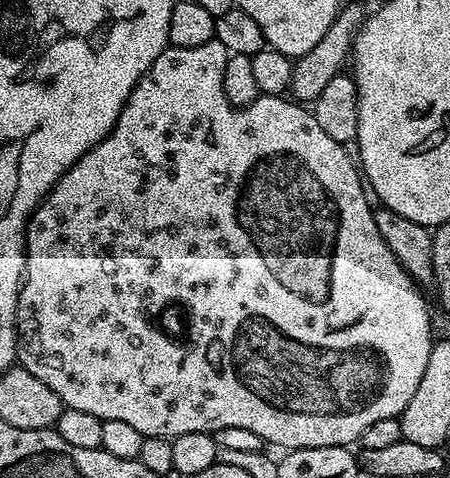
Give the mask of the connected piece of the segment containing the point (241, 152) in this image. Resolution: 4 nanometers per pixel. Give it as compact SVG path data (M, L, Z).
M214 38L214 39L213 39L213 40L212 40L212 41L208 41L208 42L207 42L207 43L205 43L205 44L204 44L204 45L196 45L196 46L195 46L195 47L194 47L194 48L192 48L192 49L180 49L180 48L179 48L179 47L171 47L171 46L169 46L169 45L168 45L168 46L167 46L167 47L166 47L166 48L165 48L165 49L164 49L164 50L163 50L163 51L162 51L162 52L161 52L161 53L160 53L160 57L156 57L156 58L155 58L155 59L152 59L152 60L150 60L150 65L149 65L149 67L147 67L147 68L145 68L145 70L143 70L143 72L142 72L142 76L141 76L141 77L140 77L140 81L139 81L139 82L138 82L138 83L136 83L136 84L135 84L135 85L134 85L134 87L133 87L133 89L131 89L131 90L130 90L130 92L129 92L129 94L130 94L130 95L129 95L129 97L128 97L128 101L127 101L127 102L126 102L126 104L125 104L125 105L124 105L124 109L123 109L123 110L122 110L122 111L121 111L121 113L120 113L120 117L119 117L119 118L118 118L118 123L117 123L117 125L116 125L116 126L115 126L115 127L111 127L111 129L110 129L110 132L109 132L109 133L108 133L108 137L104 137L104 138L103 138L103 139L101 139L101 141L100 141L100 142L99 142L99 143L97 143L97 144L96 144L96 145L95 145L95 147L93 147L93 148L92 148L92 149L91 149L91 150L90 150L90 151L89 151L89 152L88 152L88 154L87 154L87 155L85 155L85 156L84 156L84 157L80 157L80 158L79 158L79 159L77 159L77 160L76 160L76 162L75 162L75 163L74 163L74 164L72 164L72 165L71 165L71 167L69 167L69 169L68 169L68 170L66 170L66 171L65 171L65 172L64 172L64 174L63 174L63 175L62 175L62 176L61 176L61 177L60 177L60 181L59 181L59 182L58 182L58 183L57 183L57 184L56 184L56 186L55 186L55 187L53 187L53 188L52 188L52 189L51 189L51 190L50 190L50 192L48 192L48 193L47 193L47 195L46 195L46 196L44 196L44 198L43 198L43 199L42 199L42 201L41 201L41 203L39 203L39 204L38 204L38 207L37 207L37 209L35 209L35 211L34 211L34 213L33 213L33 215L31 215L31 217L30 217L30 222L29 222L29 223L27 223L27 225L26 225L26 273L25 273L25 276L24 276L24 278L23 278L23 280L22 280L22 290L21 290L21 291L19 291L19 293L18 293L18 322L17 322L17 324L16 324L16 359L17 359L17 362L18 362L18 363L19 363L19 364L20 364L20 366L22 366L22 367L23 367L23 368L24 368L24 369L28 369L28 373L32 373L32 377L37 377L37 378L38 378L38 379L39 379L39 380L40 380L40 381L44 381L44 385L48 385L48 389L52 389L52 393L56 393L56 397L60 397L60 401L61 401L61 402L62 402L62 405L63 405L63 408L67 408L67 407L71 407L71 408L72 408L72 409L80 409L80 410L82 410L82 412L84 412L84 413L92 413L92 417L100 417L100 418L101 418L101 419L103 419L103 420L104 420L104 419L107 419L107 420L108 420L108 421L124 421L124 422L125 422L125 423L127 423L127 424L128 424L128 425L133 425L133 426L134 426L134 428L136 428L136 429L137 429L137 431L139 431L139 433L140 433L140 434L142 434L142 435L143 435L143 436L144 436L144 437L145 437L145 438L162 438L162 439L166 439L166 440L169 440L169 441L173 441L173 440L174 440L174 439L176 439L176 438L178 438L178 437L180 437L180 436L181 436L181 435L182 435L182 434L186 434L186 433L202 433L202 434L204 434L204 433L206 433L206 432L209 432L209 433L213 433L213 432L216 432L216 431L219 431L219 430L220 430L220 429L249 429L249 431L251 431L251 433L256 433L256 437L260 437L260 438L261 438L261 439L262 439L262 442L263 442L263 444L266 444L266 445L270 445L270 443L275 443L275 445L276 445L276 446L278 446L278 447L284 447L284 448L282 448L282 449L293 449L293 448L297 448L297 447L312 447L312 446L340 446L340 447L345 447L345 446L347 446L347 445L353 445L353 444L352 444L352 443L354 443L354 444L357 444L357 443L358 443L358 442L359 442L359 440L361 440L361 437L362 437L362 434L363 434L363 433L364 433L364 429L368 429L368 425L372 425L372 424L373 424L373 423L375 423L375 422L376 422L376 421L384 421L384 420L385 420L385 419L396 419L396 418L399 418L399 416L401 416L401 414L402 414L402 411L403 411L403 409L405 409L405 408L406 408L406 406L407 406L407 405L408 405L408 401L412 401L412 393L416 393L416 385L420 385L420 377L424 377L424 368L425 368L425 367L426 367L426 366L427 366L427 365L428 365L428 353L429 353L429 352L430 352L430 344L431 344L431 342L432 342L432 336L430 336L430 311L429 311L429 309L428 309L428 308L426 308L426 299L425 299L425 297L424 297L424 296L422 296L422 291L421 291L421 289L420 289L420 288L418 288L418 287L417 287L417 285L416 285L416 284L414 284L414 279L413 279L413 277L412 277L412 276L410 276L410 275L413 275L413 274L411 274L411 272L410 272L410 271L409 271L409 270L408 270L408 269L407 269L407 268L406 268L406 267L405 267L405 266L404 266L404 265L400 265L400 261L396 261L396 257L395 257L395 256L394 256L394 254L393 254L393 253L392 253L392 249L388 249L388 245L384 245L384 237L380 237L380 229L376 229L376 221L375 221L375 220L374 220L374 207L373 207L373 206L372 206L372 203L371 203L371 200L370 200L370 199L369 199L369 198L368 198L368 191L367 191L367 188L366 188L366 187L365 187L365 186L364 186L364 179L363 179L363 176L362 176L362 175L361 175L361 174L360 174L360 167L359 167L359 164L358 164L358 163L357 163L357 162L355 162L355 160L354 160L354 159L353 159L353 158L352 158L352 155L351 155L351 152L350 152L350 155L349 155L349 153L348 153L348 152L346 152L346 150L347 150L347 148L346 148L346 147L345 147L345 146L343 146L343 144L340 144L340 143L337 143L337 142L336 142L336 141L334 141L334 140L333 140L333 139L332 139L332 138L331 138L331 137L328 137L328 134L326 134L326 133L324 133L324 130L323 130L323 129L320 129L320 126L319 126L319 122L317 122L317 121L316 121L316 117L315 117L315 116L314 116L314 113L313 113L313 110L310 110L310 109L307 109L307 108L306 108L306 107L305 107L305 106L303 106L303 104L301 104L301 103L299 103L299 102L297 102L297 101L295 101L295 100L294 100L294 99L293 99L293 98L290 98L290 97L283 97L283 96L280 96L280 95L264 95L264 94L261 94L261 95L259 95L259 96L258 96L258 99L257 99L257 100L256 100L256 101L252 101L252 105L248 105L248 106L247 106L247 107L234 107L234 106L232 106L232 105L231 105L231 104L230 104L230 102L229 102L229 101L228 101L228 97L224 97L224 65L225 65L225 64L226 64L226 60L227 60L227 58L228 58L228 52L227 52L227 50L226 50L226 47L225 47L225 46L224 46L224 45L220 45L220 41L219 41L219 40L218 40L218 39L215 39L215 38Z

